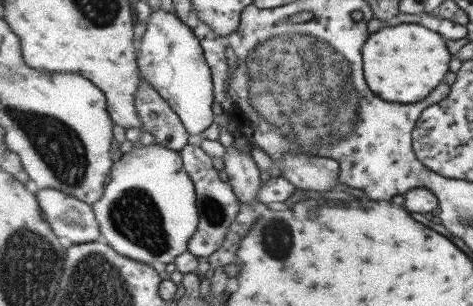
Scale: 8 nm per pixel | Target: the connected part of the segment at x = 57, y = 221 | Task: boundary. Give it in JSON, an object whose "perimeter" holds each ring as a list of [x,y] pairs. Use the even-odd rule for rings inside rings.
{"perimeter":[[[43,188],[36,194],[46,222],[58,238],[67,238],[73,244],[85,244],[102,240],[100,227],[92,206],[55,188]]]}

